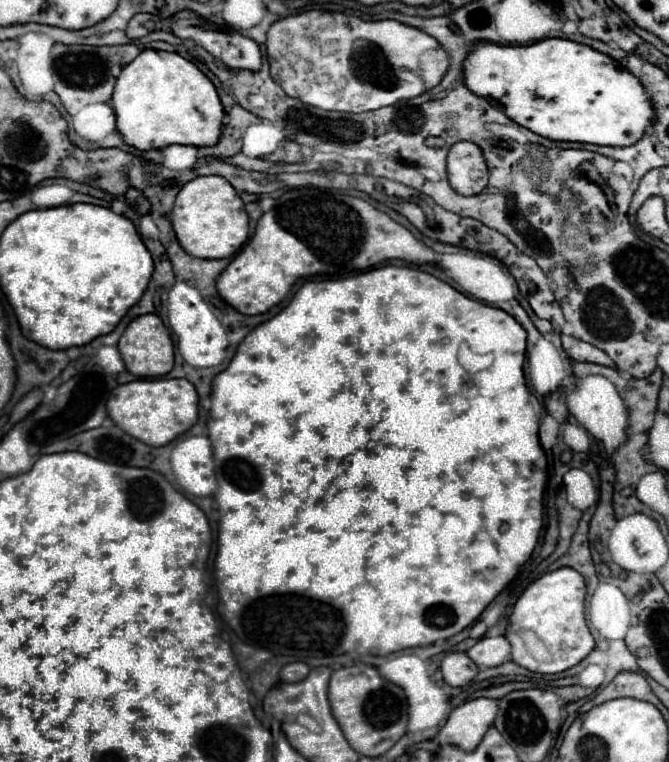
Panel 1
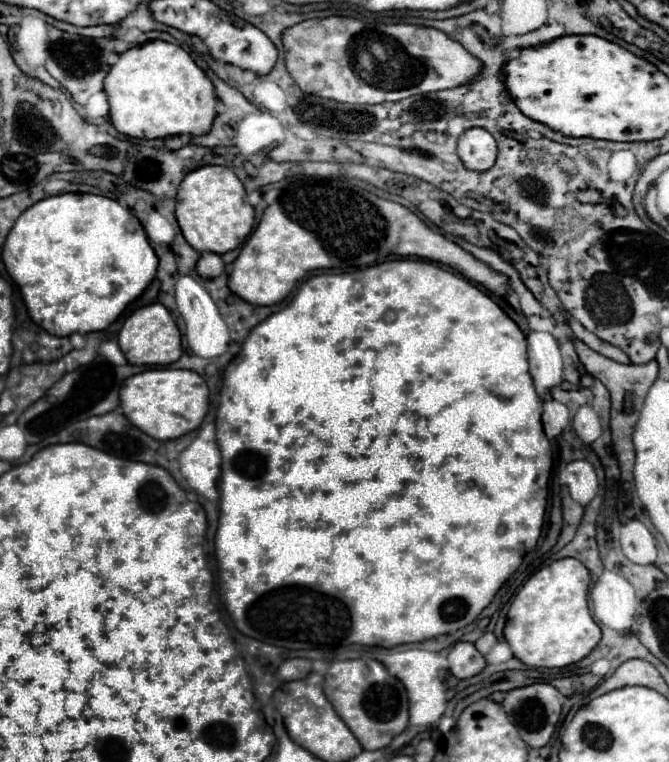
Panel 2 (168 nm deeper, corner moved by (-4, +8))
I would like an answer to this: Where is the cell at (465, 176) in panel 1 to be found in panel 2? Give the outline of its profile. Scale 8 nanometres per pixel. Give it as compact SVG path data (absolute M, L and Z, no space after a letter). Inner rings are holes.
M466 129L458 139L458 157L470 171L488 171L496 161L496 141L486 129Z

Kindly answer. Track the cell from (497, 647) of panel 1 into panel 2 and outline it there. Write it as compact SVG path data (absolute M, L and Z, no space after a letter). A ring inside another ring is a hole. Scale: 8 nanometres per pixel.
M484 633L474 645L476 645L476 649L482 653L482 655L486 655L494 645L498 643L498 639L496 639L496 635L494 633Z

